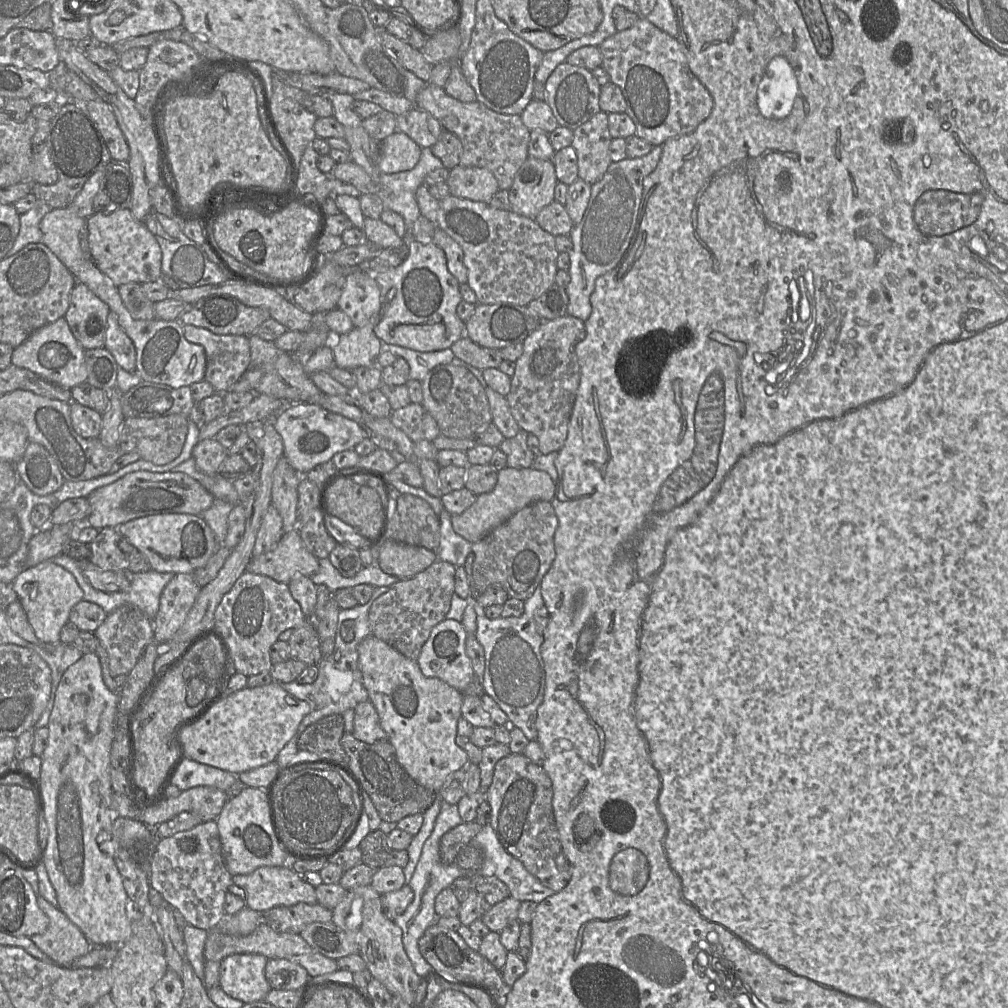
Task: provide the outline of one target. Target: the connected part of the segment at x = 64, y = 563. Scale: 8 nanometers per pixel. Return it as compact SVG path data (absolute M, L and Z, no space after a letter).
M60 554L51 560L54 564L69 571L76 579L77 584L83 591L83 600L92 602L100 606L107 614L111 613L116 608L123 605L131 605L141 610L150 620L153 620L156 616L161 594L167 585L167 583L173 578L174 574L169 572L157 572L150 570L145 573L132 573L126 569L124 571L125 576L128 578L130 583L129 592L112 592L105 593L94 589L85 579L78 562L65 554Z

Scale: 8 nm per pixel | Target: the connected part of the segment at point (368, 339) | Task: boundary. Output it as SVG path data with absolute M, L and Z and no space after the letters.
M381 312L362 327L354 327L346 334L332 336L330 347L335 366L352 370L359 366L377 365L382 341L375 335L374 327L380 320Z

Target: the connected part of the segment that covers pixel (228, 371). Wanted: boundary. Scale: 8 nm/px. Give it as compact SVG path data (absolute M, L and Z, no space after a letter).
M193 325L182 326L184 337L190 343L204 347L206 354L205 380L215 390L215 393L225 393L237 382L250 366L250 345L245 335L218 335L206 328Z

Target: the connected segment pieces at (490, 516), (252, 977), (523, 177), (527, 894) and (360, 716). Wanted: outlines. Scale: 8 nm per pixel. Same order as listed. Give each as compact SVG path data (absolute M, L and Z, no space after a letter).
M505 467L498 471L497 483L492 491L478 495L475 502L461 514L451 515L453 530L470 543L475 543L522 508L537 501L551 501L555 492L556 482L547 472L533 467Z
M233 954L220 961L219 986L244 1004L264 1001L272 989L265 977L268 958L259 954Z
M528 156L508 190L511 211L535 219L545 206L554 201L557 182L551 160Z
M490 824L481 827L475 841L483 852L479 875L498 878L506 884L514 899L538 904L556 893L538 881L519 860L503 848Z
M370 700L361 702L354 708L352 734L368 744L388 741L388 735L383 730L377 710Z

